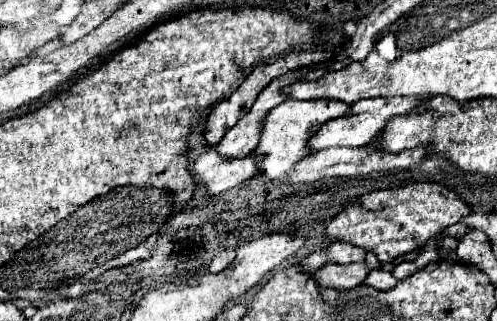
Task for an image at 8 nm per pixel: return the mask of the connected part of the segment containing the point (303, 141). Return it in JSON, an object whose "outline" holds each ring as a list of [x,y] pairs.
{"outline":[[[317,98],[317,100],[285,100],[279,106],[275,106],[265,122],[263,134],[261,134],[261,142],[255,148],[259,154],[263,154],[261,160],[261,180],[273,180],[273,178],[283,178],[285,174],[293,172],[295,164],[307,156],[311,156],[309,150],[309,138],[329,120],[345,116],[351,110],[351,104],[341,102],[341,100],[325,100],[325,98]]]}

